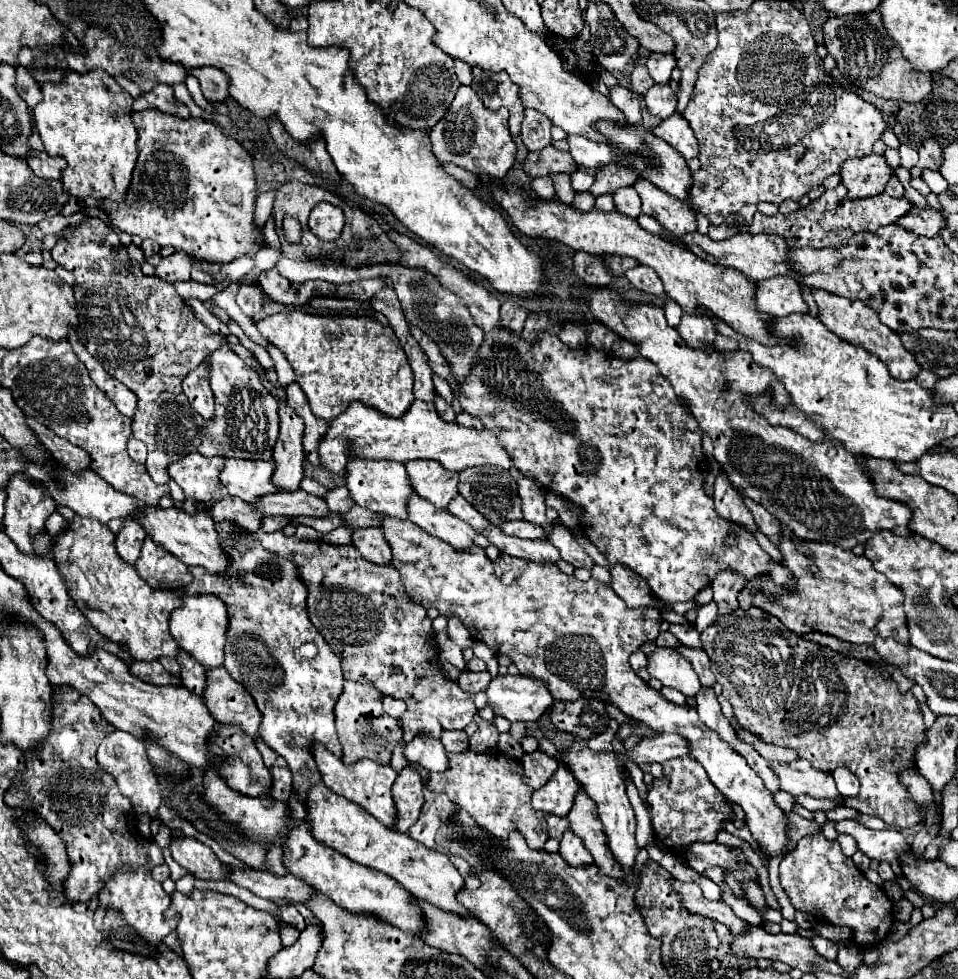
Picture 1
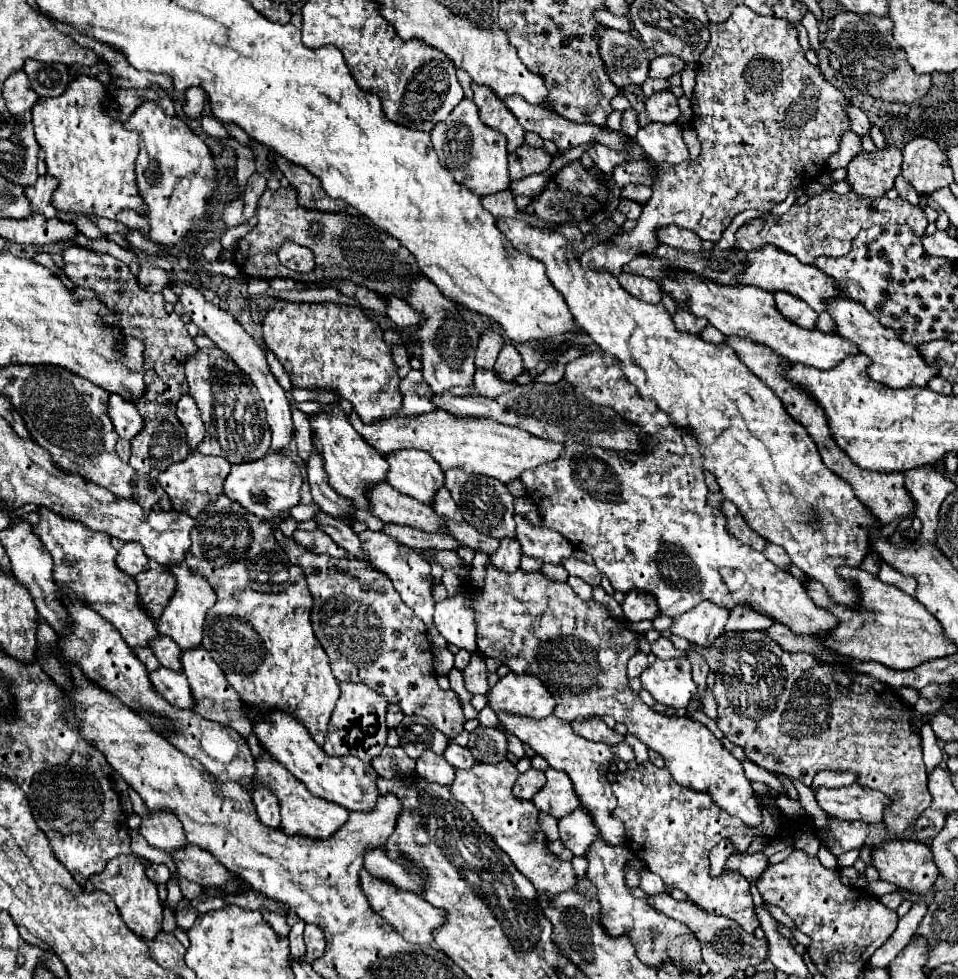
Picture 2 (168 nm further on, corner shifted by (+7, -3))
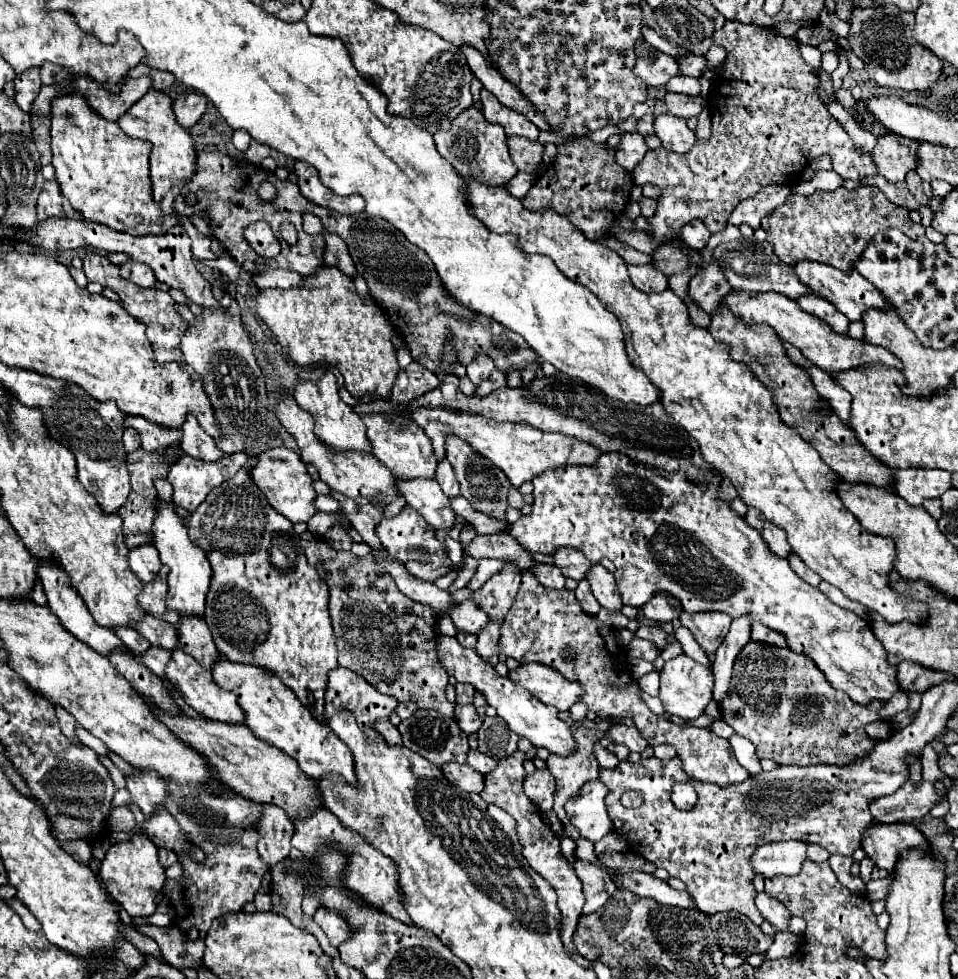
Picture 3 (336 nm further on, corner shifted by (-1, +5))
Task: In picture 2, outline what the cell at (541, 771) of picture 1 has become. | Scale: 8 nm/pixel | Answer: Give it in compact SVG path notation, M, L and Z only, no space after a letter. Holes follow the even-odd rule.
M530 767L526 773L520 773L512 793L520 799L532 799L532 795L536 795L542 787L544 787L546 779L544 779L544 771L538 771L534 767Z

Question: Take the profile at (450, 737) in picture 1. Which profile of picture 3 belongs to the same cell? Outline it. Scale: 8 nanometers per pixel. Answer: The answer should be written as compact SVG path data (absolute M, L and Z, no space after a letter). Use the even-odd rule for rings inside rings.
M470 751L468 753L468 765L472 769L476 769L478 773L482 773L482 775L486 775L488 771L494 771L496 769L496 761L492 757L480 753L480 751Z

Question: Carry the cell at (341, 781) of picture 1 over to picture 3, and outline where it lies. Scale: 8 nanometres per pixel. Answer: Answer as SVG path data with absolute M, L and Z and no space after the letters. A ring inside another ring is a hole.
M220 657L212 667L212 677L216 685L232 691L238 697L238 703L246 713L246 725L254 731L254 735L288 753L308 777L322 779L326 773L340 773L350 785L356 783L352 753L348 747L328 725L316 721L310 709L304 707L300 699L292 695L292 691L288 691L280 679L276 679L276 675L268 675L268 671L260 671L260 667L248 667Z

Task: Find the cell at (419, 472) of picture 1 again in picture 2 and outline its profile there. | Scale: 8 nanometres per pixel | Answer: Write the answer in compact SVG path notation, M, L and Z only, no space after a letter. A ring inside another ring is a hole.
M420 449L394 451L386 455L386 461L390 463L388 483L396 491L410 495L426 505L430 505L436 491L444 487L442 469L430 455L424 455Z

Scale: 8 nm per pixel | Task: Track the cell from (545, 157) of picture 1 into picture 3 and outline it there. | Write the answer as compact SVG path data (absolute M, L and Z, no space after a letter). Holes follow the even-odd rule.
M508 137L506 145L508 145L512 161L516 163L520 171L526 171L526 173L536 171L538 163L542 161L542 151L544 151L544 147L538 141L528 141L524 137Z

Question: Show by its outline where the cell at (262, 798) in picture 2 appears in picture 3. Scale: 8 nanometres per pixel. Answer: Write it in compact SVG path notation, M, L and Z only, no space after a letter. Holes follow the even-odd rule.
M264 805L264 817L260 819L260 841L258 855L266 865L274 865L284 861L292 845L290 839L294 835L292 821L284 811L276 805Z

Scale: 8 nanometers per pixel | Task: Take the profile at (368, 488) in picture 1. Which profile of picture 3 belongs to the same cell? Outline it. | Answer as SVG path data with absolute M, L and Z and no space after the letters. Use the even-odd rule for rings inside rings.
M326 371L320 379L312 379L312 381L302 381L298 379L294 385L294 399L296 403L306 409L308 413L314 415L316 427L314 433L320 441L324 441L328 447L336 449L336 451L344 451L344 449L354 449L354 451L370 451L370 441L366 437L366 427L360 419L360 415L356 415L352 411L350 405L346 405L340 395L338 395L338 387L336 387L336 377L332 371Z

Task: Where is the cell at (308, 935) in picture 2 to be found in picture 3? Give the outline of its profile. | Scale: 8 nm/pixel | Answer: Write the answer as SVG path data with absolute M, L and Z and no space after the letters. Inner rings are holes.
M320 907L314 913L314 921L322 927L322 931L326 933L326 937L330 939L332 945L344 943L350 935L350 927L348 927L346 919L336 911L328 911L326 907Z

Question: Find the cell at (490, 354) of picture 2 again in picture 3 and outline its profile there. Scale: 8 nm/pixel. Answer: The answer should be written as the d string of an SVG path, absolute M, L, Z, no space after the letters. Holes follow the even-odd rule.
M476 357L476 361L472 361L472 365L466 367L466 375L468 375L468 379L470 379L474 385L478 385L480 381L488 379L488 375L492 373L492 369L494 369L494 363L492 363L490 359L486 359L486 357Z

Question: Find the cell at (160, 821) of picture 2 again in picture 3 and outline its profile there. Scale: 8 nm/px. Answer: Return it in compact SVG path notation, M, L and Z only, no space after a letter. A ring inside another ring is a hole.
M132 771L132 775L126 775L126 779L126 789L130 791L132 801L146 817L154 815L154 807L162 807L168 799L168 787L164 779L156 775L156 771Z

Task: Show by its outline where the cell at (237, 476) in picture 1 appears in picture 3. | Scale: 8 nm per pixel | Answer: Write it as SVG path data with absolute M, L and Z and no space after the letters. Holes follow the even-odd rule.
M286 447L268 449L268 451L258 455L258 465L250 473L252 473L254 483L264 491L264 495L272 503L272 507L280 515L290 519L292 523L308 521L314 513L318 513L318 509L314 507L316 491L312 487L312 477L308 475L308 471L306 471L304 463L300 461L298 453L294 453L294 451L286 449Z

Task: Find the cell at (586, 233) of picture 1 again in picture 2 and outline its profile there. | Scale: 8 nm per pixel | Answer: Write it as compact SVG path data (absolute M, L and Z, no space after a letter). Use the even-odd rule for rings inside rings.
M674 275L662 279L662 291L668 293L678 307L688 309L694 317L706 317L706 321L724 335L738 335L752 339L754 343L762 343L792 363L802 363L816 369L832 369L846 355L858 353L858 347L848 343L848 339L842 339L834 333L822 333L818 329L802 329L790 323L778 313L772 293L754 285L728 287L708 283L708 279L696 279L696 275Z

